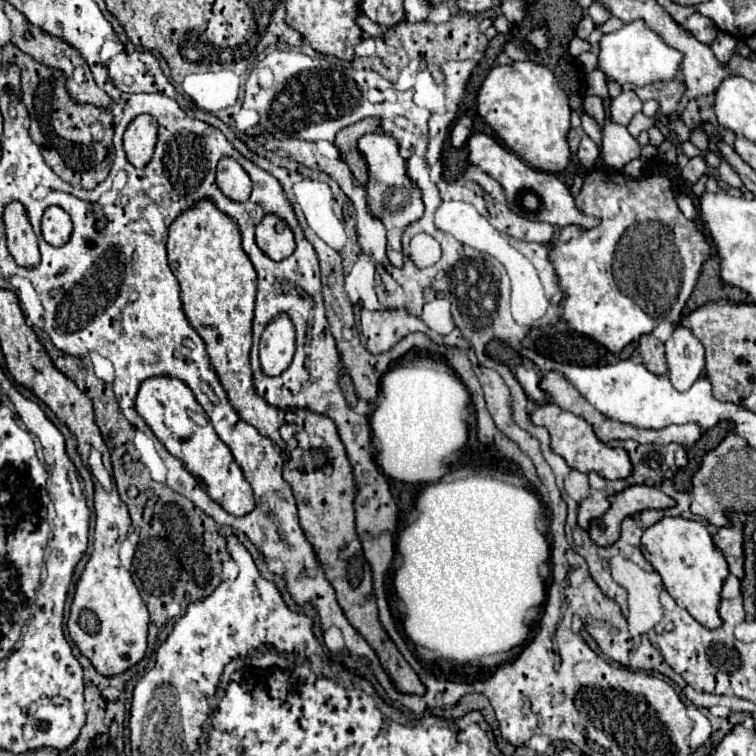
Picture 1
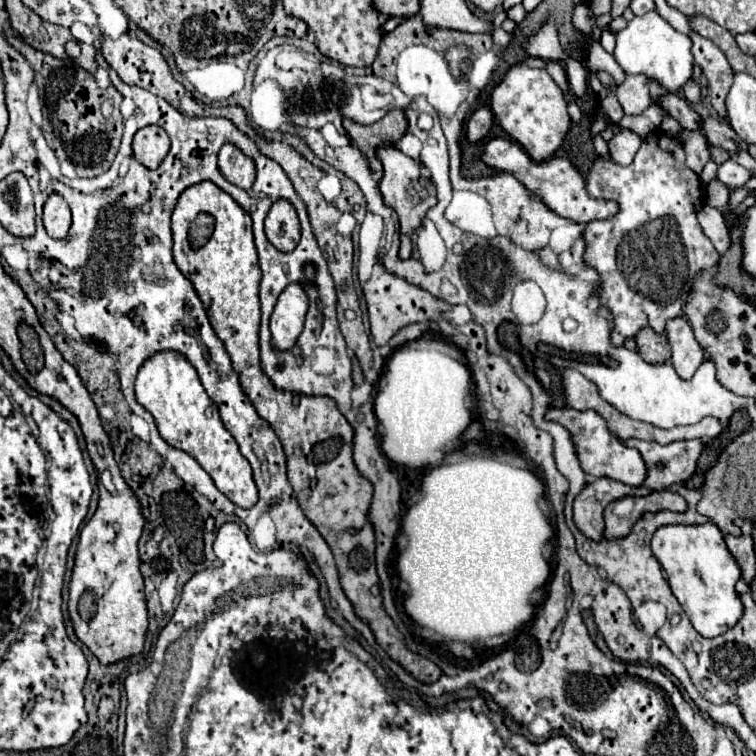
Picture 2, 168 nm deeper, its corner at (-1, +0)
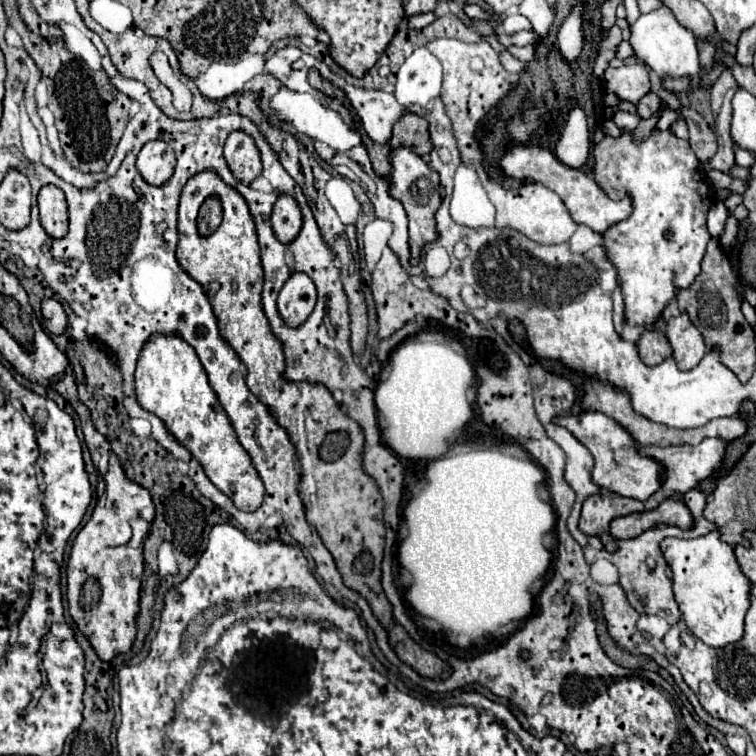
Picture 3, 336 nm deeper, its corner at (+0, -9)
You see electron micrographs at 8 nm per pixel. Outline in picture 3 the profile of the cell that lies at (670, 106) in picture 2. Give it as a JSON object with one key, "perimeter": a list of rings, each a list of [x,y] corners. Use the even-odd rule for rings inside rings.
{"perimeter":[[[650,93],[650,95],[644,95],[638,103],[636,103],[636,113],[642,117],[642,119],[648,119],[652,117],[652,113],[660,107],[660,97],[656,93]]]}

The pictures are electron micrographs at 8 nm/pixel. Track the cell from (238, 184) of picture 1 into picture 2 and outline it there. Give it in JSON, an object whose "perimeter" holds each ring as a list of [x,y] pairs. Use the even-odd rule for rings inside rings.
{"perimeter":[[[225,144],[219,152],[219,170],[235,186],[249,190],[255,182],[255,164],[237,146]]]}

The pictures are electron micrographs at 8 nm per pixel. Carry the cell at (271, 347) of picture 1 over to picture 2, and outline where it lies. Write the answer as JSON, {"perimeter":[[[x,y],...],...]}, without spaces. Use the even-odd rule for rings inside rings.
{"perimeter":[[[289,284],[277,300],[277,306],[271,314],[271,344],[275,350],[285,352],[297,344],[297,338],[303,330],[307,314],[307,296],[303,286]]]}

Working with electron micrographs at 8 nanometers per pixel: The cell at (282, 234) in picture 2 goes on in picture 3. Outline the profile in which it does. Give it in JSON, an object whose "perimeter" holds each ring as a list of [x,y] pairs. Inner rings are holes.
{"perimeter":[[[278,195],[272,211],[272,229],[282,243],[290,243],[302,227],[302,211],[292,195]]]}

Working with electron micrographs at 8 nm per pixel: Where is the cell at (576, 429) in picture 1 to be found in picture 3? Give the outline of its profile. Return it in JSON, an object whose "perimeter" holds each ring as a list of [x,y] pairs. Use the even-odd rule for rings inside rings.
{"perimeter":[[[584,411],[580,415],[566,415],[566,417],[556,417],[556,425],[564,425],[592,455],[594,455],[594,469],[592,469],[592,479],[596,485],[614,491],[622,497],[646,501],[652,493],[660,489],[662,481],[662,467],[656,459],[642,457],[638,453],[638,445],[618,421],[606,417],[604,413],[598,411]]]}

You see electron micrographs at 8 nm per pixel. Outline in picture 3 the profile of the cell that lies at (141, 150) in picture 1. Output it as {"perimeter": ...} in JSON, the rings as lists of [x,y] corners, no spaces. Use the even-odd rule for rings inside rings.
{"perimeter":[[[148,141],[138,153],[136,167],[146,183],[160,187],[172,177],[176,167],[176,155],[168,143]]]}

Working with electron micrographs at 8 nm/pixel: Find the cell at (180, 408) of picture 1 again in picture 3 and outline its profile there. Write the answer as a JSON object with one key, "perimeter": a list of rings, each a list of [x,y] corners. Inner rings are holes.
{"perimeter":[[[150,335],[136,361],[136,397],[146,411],[166,423],[170,433],[202,463],[208,479],[226,493],[240,511],[256,511],[262,505],[264,483],[212,391],[196,351],[182,337]]]}

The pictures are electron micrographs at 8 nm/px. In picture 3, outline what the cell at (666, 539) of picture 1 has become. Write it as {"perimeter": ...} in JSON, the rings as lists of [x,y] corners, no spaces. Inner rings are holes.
{"perimeter":[[[720,531],[696,539],[664,539],[662,553],[672,569],[674,595],[688,629],[710,647],[726,647],[744,635],[744,615],[750,607],[750,579],[742,573],[734,547],[720,539]]]}

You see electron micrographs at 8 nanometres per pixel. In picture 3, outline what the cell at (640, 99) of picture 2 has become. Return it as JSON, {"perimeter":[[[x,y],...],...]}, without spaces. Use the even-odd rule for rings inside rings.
{"perimeter":[[[632,63],[624,67],[608,67],[604,73],[604,83],[610,91],[614,91],[620,99],[630,103],[638,103],[638,99],[650,93],[650,79],[648,69],[642,63]]]}

